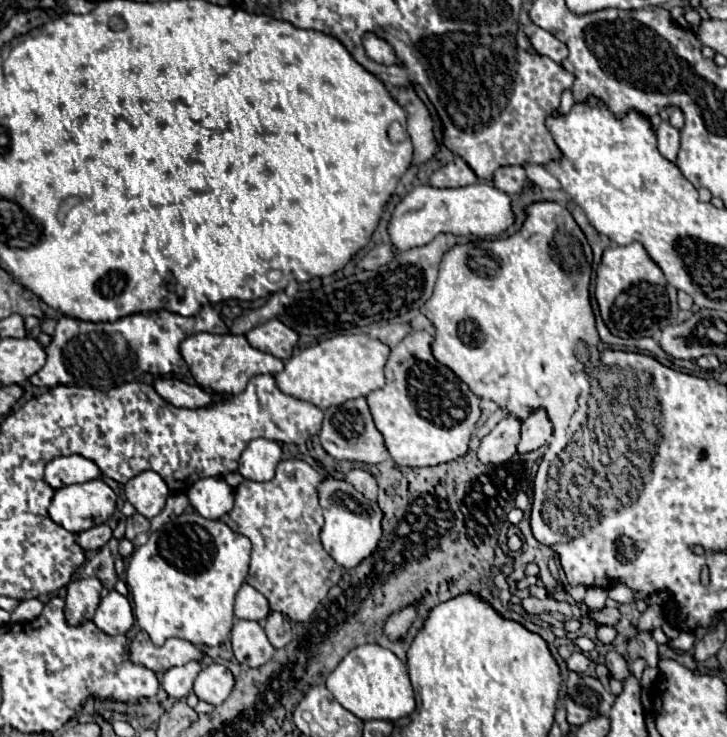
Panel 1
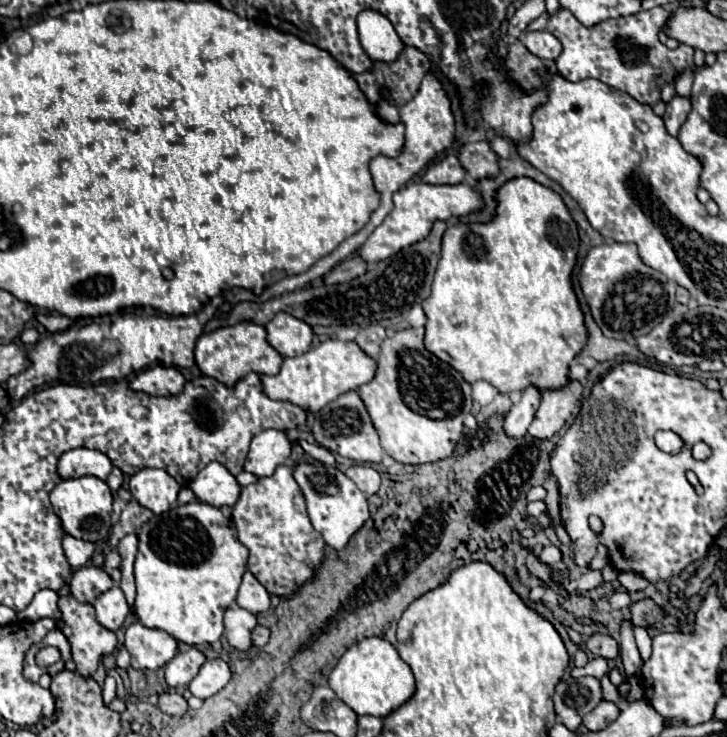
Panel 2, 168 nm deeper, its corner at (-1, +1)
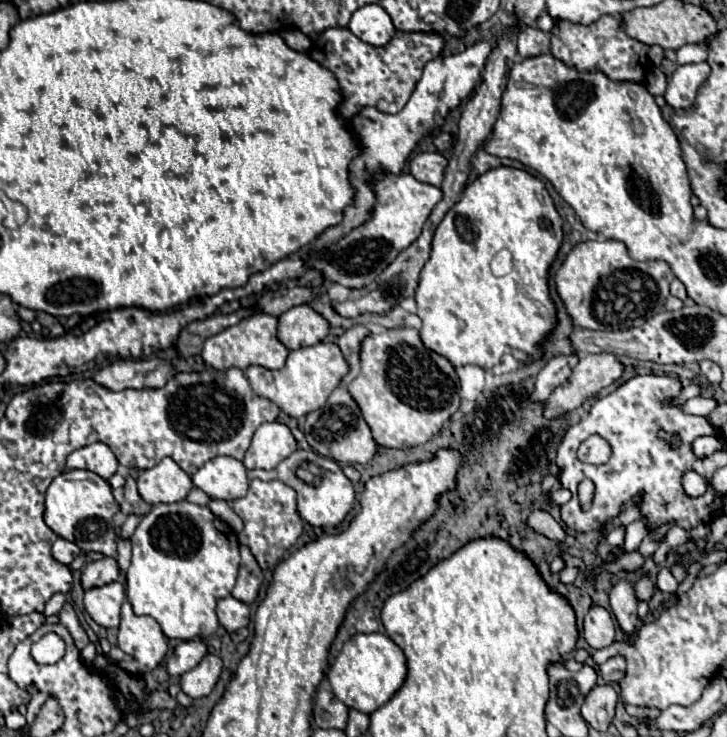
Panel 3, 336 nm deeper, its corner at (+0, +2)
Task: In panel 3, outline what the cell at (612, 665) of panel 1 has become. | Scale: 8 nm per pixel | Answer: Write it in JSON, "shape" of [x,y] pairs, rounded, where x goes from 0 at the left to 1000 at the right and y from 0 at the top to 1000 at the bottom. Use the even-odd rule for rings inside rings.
{"shape":[[[813,822],[810,833],[805,836],[805,868],[813,879],[827,882],[846,871],[846,847],[838,830],[827,822]]]}

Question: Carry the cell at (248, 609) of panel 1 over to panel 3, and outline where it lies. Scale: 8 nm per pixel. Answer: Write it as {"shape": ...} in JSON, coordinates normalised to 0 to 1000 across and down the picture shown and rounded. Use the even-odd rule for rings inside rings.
{"shape":[[[331,741],[331,771],[329,771],[329,782],[326,782],[326,792],[320,798],[320,811],[337,817],[337,820],[348,820],[356,801],[362,792],[362,776],[354,765],[354,760],[345,754],[340,741]]]}

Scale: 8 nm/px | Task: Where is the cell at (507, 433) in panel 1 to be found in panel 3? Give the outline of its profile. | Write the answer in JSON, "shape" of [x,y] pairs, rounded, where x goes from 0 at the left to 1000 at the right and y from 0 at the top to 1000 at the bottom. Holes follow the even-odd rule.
{"shape":[[[766,483],[752,488],[752,494],[744,499],[744,505],[736,513],[736,526],[730,535],[733,545],[750,545],[758,532],[774,518],[780,516],[780,510],[785,507],[785,499],[794,494],[794,483]]]}

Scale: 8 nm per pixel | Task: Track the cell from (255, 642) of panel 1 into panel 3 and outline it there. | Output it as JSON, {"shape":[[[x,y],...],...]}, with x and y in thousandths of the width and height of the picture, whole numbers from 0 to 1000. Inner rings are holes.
{"shape":[[[312,809],[312,811],[301,814],[298,836],[301,836],[301,847],[315,860],[320,860],[329,852],[337,852],[343,847],[343,822],[329,817],[329,814],[323,814],[320,809]]]}

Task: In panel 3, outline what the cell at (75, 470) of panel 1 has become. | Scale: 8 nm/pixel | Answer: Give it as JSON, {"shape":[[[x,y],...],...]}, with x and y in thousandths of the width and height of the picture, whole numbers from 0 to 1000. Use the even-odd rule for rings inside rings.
{"shape":[[[131,600],[114,608],[106,608],[103,613],[98,613],[92,619],[92,635],[95,638],[125,638],[131,643],[136,643],[142,651],[150,651],[158,640],[161,640],[161,621],[158,616],[150,611],[147,602],[142,600]]]}

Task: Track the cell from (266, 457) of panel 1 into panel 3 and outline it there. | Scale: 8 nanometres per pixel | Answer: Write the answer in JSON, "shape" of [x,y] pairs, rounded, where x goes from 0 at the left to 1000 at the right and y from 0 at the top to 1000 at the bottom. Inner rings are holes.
{"shape":[[[365,573],[351,583],[348,600],[337,613],[334,630],[340,638],[348,638],[348,635],[376,638],[406,611],[409,611],[409,600],[392,575]]]}

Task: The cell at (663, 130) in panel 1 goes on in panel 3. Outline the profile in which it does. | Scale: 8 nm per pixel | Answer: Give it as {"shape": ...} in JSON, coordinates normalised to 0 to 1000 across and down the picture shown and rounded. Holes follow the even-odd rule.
{"shape":[[[972,84],[934,90],[926,98],[920,117],[917,117],[917,125],[915,125],[917,141],[923,147],[931,147],[931,149],[950,147],[950,141],[956,138],[959,119],[975,103],[975,98],[978,98],[978,92],[975,92]]]}

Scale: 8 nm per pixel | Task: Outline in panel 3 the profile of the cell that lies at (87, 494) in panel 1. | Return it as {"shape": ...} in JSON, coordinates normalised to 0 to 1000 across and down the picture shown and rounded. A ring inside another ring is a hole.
{"shape":[[[89,638],[70,654],[62,670],[62,708],[78,727],[103,735],[114,749],[139,749],[153,757],[161,757],[155,714],[161,689],[150,654],[120,638]]]}

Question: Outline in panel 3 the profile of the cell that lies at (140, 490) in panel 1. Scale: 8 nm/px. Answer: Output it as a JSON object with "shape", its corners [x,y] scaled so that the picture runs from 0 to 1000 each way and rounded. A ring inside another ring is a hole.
{"shape":[[[221,624],[216,632],[197,638],[188,649],[188,662],[194,676],[213,684],[238,684],[254,678],[257,668],[265,662],[263,646],[254,643],[238,624]]]}

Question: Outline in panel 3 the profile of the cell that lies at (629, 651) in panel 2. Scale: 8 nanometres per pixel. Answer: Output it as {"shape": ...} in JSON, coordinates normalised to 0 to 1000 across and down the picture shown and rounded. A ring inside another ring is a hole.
{"shape":[[[851,790],[840,806],[840,828],[854,849],[854,855],[862,863],[871,863],[876,849],[879,849],[879,839],[876,839],[876,811],[871,806],[871,798],[862,790]]]}

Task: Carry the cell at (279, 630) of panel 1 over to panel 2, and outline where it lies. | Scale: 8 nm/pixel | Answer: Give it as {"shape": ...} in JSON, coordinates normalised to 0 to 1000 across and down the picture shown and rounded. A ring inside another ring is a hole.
{"shape":[[[352,848],[352,853],[347,856],[347,872],[352,878],[360,878],[369,872],[369,864],[371,864],[371,856],[363,851],[363,848]]]}

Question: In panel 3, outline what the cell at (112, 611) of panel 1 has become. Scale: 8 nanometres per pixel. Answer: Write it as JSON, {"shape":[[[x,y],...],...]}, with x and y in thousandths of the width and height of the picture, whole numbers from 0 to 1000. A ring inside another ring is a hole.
{"shape":[[[153,790],[139,798],[125,798],[117,803],[117,828],[133,847],[144,852],[161,852],[166,841],[169,814],[172,795],[166,790]]]}

